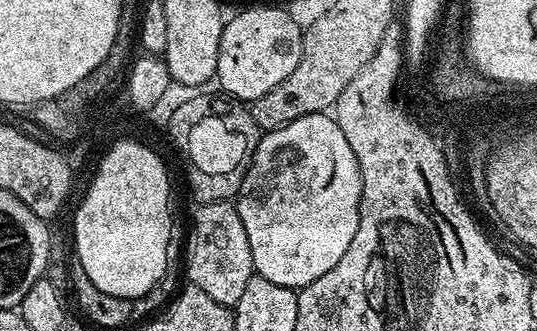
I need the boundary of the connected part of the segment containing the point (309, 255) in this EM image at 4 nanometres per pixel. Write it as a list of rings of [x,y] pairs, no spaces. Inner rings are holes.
[[[308,114],[265,133],[259,139],[236,197],[236,207],[248,234],[248,246],[252,246],[255,273],[268,278],[268,282],[276,282],[276,286],[295,290],[316,282],[320,274],[328,274],[328,270],[344,258],[344,250],[348,250],[352,234],[356,234],[361,197],[362,179],[356,154],[352,154],[352,146],[348,146],[348,138],[344,138],[344,130],[340,130],[333,115]]]

